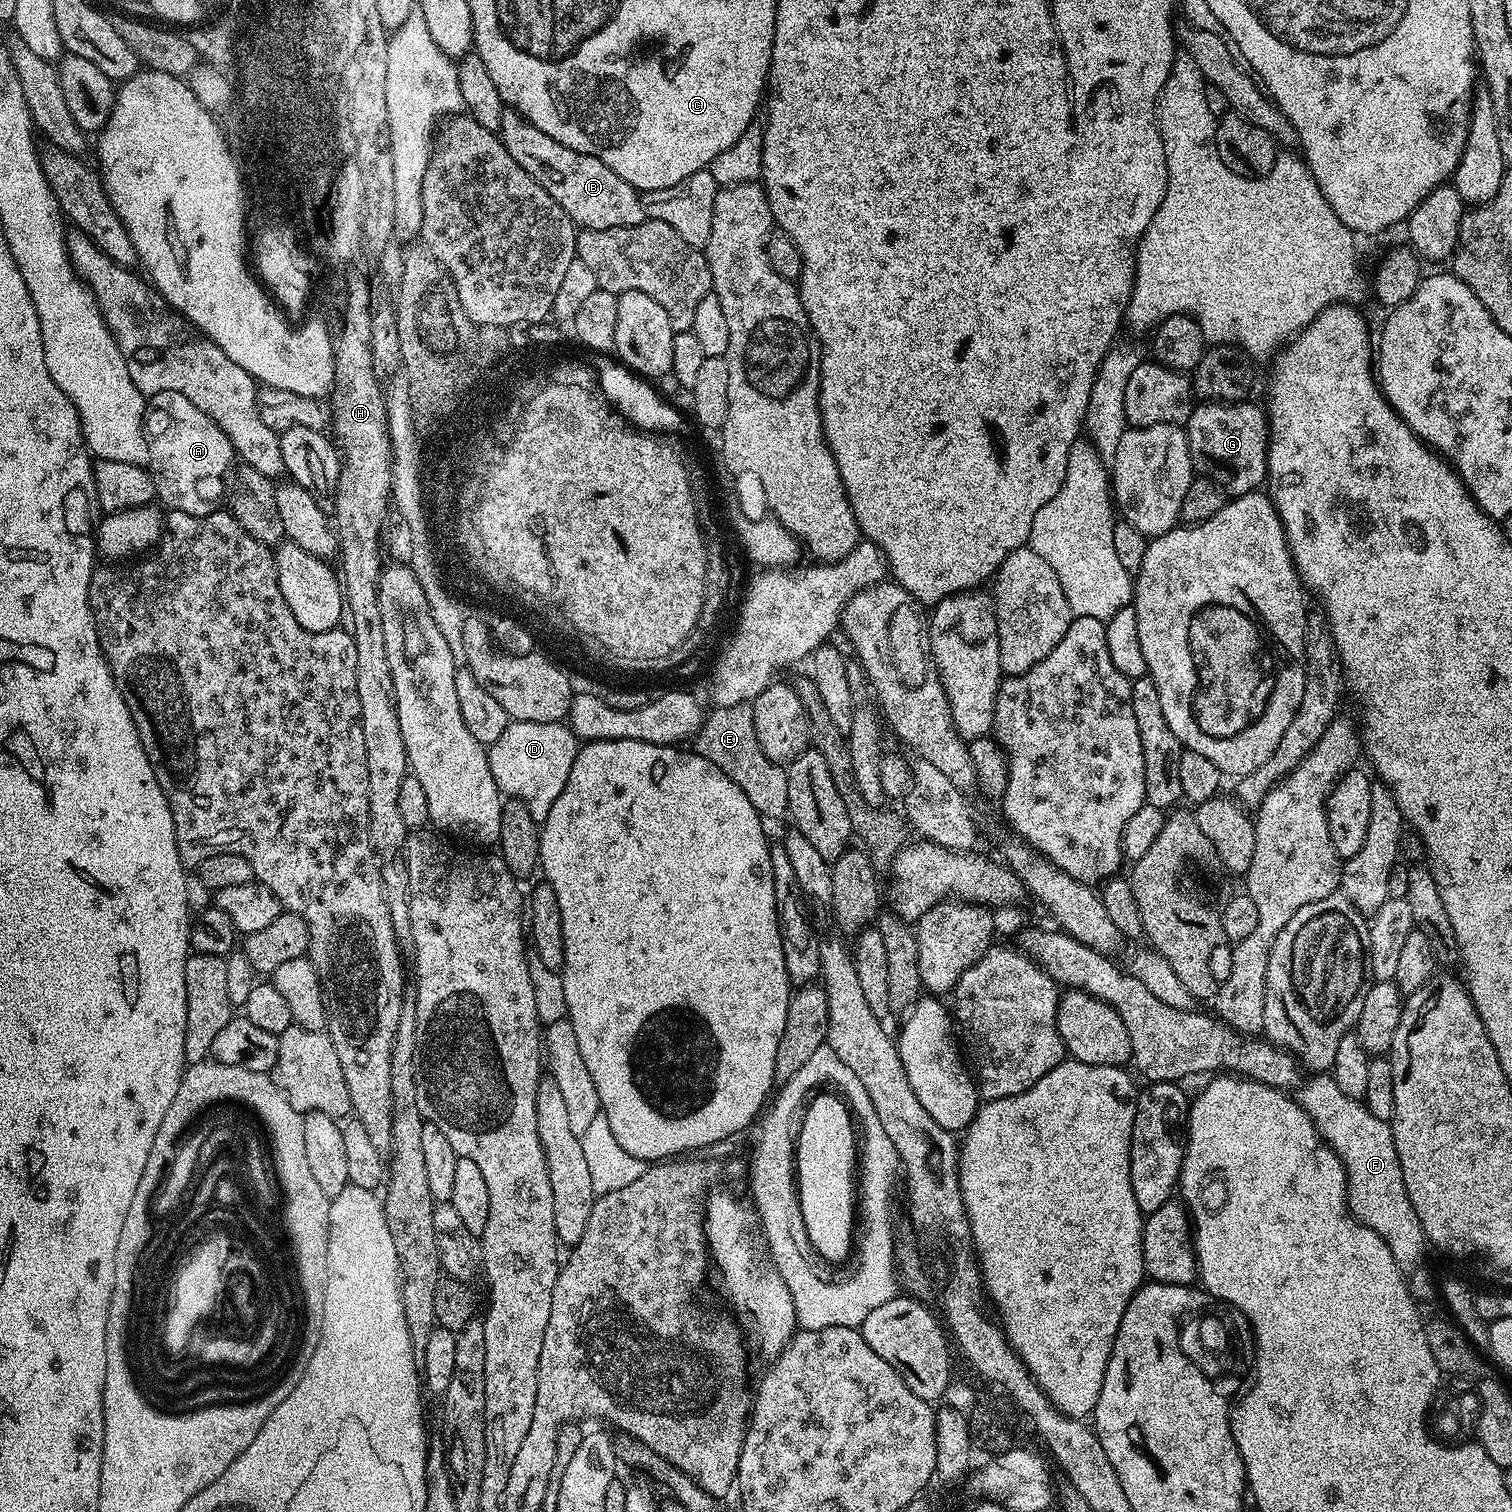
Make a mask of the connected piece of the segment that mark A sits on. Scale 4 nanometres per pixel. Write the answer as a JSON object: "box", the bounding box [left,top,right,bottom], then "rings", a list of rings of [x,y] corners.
{"box":[144,390,234,516],"rings":[[[174,390],[147,397],[144,437],[148,440],[147,467],[165,509],[205,516],[221,507],[220,499],[226,496],[223,476],[234,461],[234,449],[230,438],[190,398],[174,394]]]}

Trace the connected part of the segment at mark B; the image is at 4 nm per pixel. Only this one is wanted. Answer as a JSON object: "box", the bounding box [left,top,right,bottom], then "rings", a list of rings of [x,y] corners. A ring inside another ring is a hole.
{"box":[498,107,646,230],"rings":[[[505,107],[502,114],[502,126],[498,133],[502,146],[506,146],[506,154],[534,178],[570,214],[570,218],[581,229],[610,230],[638,226],[646,219],[644,202],[641,193],[636,191],[626,178],[618,178],[606,162],[594,158],[590,154],[582,154],[578,150],[570,150],[570,146],[562,146],[562,142],[554,142],[550,134],[542,134],[538,126],[534,126],[526,117],[520,116],[513,108]]]}

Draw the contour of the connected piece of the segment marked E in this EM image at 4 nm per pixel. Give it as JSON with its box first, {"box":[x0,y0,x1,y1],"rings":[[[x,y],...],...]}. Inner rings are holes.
{"box":[694,703,788,821],"rings":[[[751,703],[713,707],[711,711],[705,715],[704,725],[694,737],[694,751],[725,772],[740,787],[742,794],[750,798],[754,810],[765,821],[785,819],[788,816],[788,773],[785,765],[770,762],[770,758],[762,754],[762,746],[758,746],[758,734],[754,730]]]}

